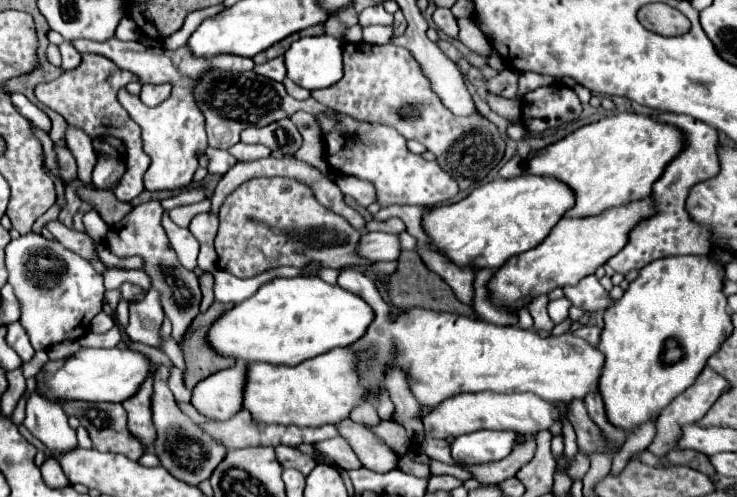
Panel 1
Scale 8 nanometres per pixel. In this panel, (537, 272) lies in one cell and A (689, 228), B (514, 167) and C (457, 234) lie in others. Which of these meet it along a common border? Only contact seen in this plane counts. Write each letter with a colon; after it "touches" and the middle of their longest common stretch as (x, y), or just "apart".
A: touches (635, 227)
B: apart
C: touches (532, 247)

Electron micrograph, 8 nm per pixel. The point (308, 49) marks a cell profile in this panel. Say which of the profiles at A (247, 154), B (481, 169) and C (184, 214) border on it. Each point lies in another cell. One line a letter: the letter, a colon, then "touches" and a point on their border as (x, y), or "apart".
A: apart
B: touches (342, 72)
C: apart

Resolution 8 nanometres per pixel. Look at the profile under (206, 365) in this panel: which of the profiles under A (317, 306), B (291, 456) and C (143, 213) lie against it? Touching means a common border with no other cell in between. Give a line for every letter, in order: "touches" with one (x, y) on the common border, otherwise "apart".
A: touches (211, 344)
B: apart
C: touches (189, 328)

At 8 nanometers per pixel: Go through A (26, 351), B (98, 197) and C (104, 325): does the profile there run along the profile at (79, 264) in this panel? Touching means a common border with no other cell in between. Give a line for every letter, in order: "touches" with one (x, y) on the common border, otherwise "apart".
A: touches (27, 335)
B: apart
C: touches (92, 319)

